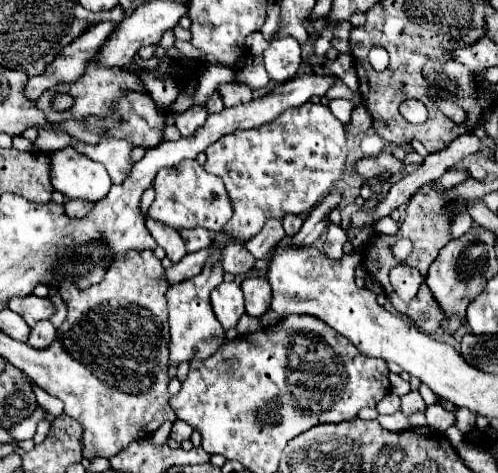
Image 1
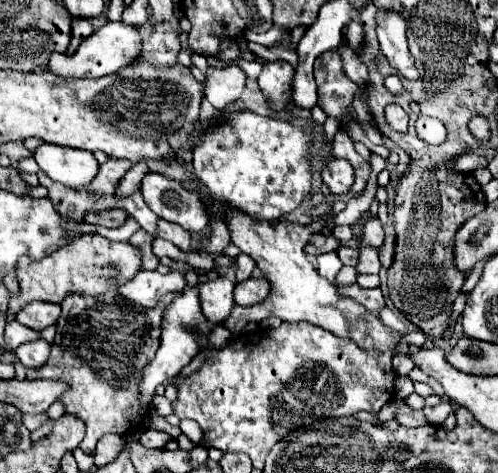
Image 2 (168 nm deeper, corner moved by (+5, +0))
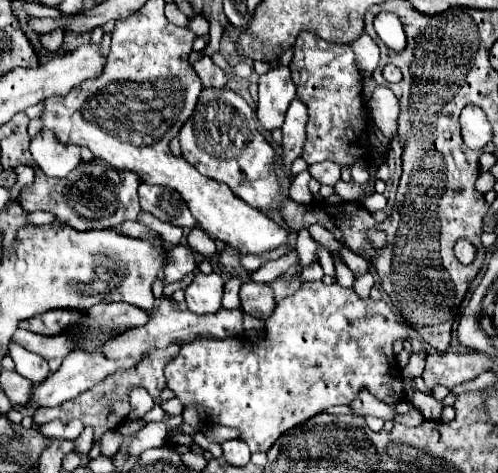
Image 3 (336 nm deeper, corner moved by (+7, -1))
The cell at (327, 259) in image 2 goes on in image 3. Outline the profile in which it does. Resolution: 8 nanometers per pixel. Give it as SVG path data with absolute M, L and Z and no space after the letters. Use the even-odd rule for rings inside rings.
M309 281L303 283L299 287L297 293L293 293L291 297L285 297L277 303L273 315L265 321L265 335L259 341L251 341L251 339L197 339L191 343L181 345L179 355L169 361L169 365L165 367L165 379L167 379L167 387L175 393L175 397L183 403L183 407L193 407L199 411L199 417L203 423L207 425L223 425L223 427L231 427L239 431L239 439L245 441L251 449L251 453L267 453L271 449L271 445L289 429L301 425L303 421L323 413L329 407L335 405L349 405L363 389L367 389L371 395L375 395L379 401L383 403L399 403L403 399L403 377L401 377L401 369L397 365L395 353L393 353L393 341L407 337L405 331L404 319L400 314L396 313L385 301L373 301L371 297L363 299L355 293L353 287L341 287L339 283L333 285L325 285L323 281Z

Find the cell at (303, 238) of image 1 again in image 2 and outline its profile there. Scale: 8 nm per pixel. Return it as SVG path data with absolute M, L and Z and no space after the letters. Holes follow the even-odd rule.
M331 158L323 170L321 170L321 178L323 182L329 186L329 190L333 194L345 194L349 192L351 184L353 184L353 168L347 160L337 160L337 158Z

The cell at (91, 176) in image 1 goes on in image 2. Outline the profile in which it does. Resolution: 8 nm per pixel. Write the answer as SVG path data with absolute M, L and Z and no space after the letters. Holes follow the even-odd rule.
M43 142L33 156L39 168L51 180L71 188L83 188L91 184L99 166L89 150L77 150L77 148L67 148L67 146L47 144L47 142Z

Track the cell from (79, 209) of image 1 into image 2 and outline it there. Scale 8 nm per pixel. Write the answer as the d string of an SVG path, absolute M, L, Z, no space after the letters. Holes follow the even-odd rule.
M105 210L105 212L87 214L85 222L89 222L89 224L101 224L103 222L105 228L119 228L127 222L127 218L129 218L129 214L125 210Z

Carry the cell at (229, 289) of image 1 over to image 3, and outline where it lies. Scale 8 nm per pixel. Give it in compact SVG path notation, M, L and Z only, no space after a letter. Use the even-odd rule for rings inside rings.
M219 273L195 275L193 283L185 289L187 309L195 315L209 315L221 309L223 299L223 277Z

